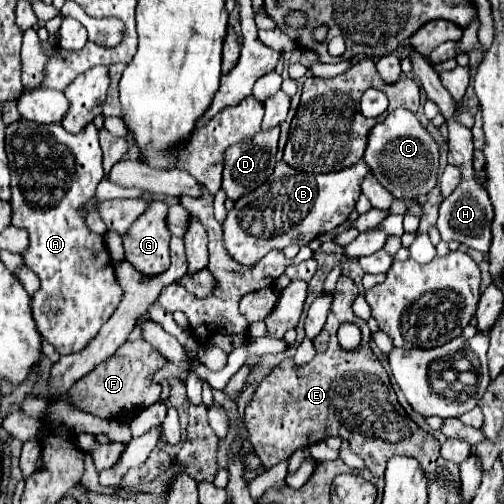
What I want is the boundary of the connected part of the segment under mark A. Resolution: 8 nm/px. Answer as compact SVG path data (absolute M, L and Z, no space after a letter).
M19 120L7 126L5 148L11 168L11 224L29 232L31 244L23 258L41 278L41 288L33 298L35 306L31 304L33 318L59 354L79 352L109 320L123 296L103 238L87 230L79 212L105 176L97 128L87 124L79 134L69 134L61 124L39 126Z

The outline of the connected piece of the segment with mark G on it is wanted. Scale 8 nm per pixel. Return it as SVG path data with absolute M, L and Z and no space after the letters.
M149 200L147 210L135 220L129 232L123 236L123 248L127 260L141 274L159 274L169 268L169 240L165 200Z

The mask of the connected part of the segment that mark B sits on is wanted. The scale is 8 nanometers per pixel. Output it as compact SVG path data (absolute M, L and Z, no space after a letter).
M365 160L339 170L337 174L309 174L277 162L269 180L239 198L235 208L227 214L227 220L223 222L227 252L233 260L251 266L269 250L283 250L289 244L309 244L317 234L333 230L349 218L355 210L357 198L361 196L359 184L367 174L371 174L371 170Z

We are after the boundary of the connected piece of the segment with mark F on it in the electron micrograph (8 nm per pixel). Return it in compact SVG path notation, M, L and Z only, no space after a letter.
M143 338L125 342L113 356L103 360L93 372L69 388L69 400L83 412L91 412L103 418L115 418L125 410L141 410L159 400L161 386L151 382L151 374L165 364L165 358L151 348Z

